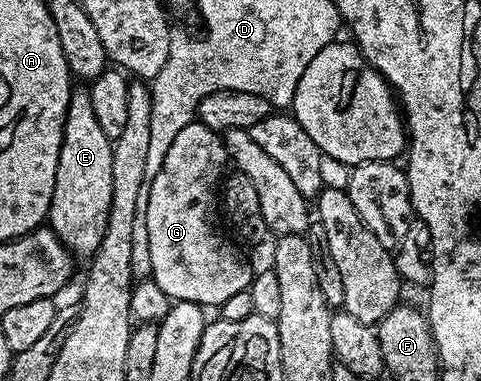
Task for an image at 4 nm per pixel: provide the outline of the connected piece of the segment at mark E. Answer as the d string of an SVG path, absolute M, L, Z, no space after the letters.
M74 89L69 95L67 116L63 124L63 144L59 148L59 164L55 168L55 188L49 205L48 229L57 233L57 238L65 245L74 259L88 260L103 241L103 232L107 232L107 212L111 210L111 152L113 144L99 128L95 120L95 108L91 108L91 96L88 89Z

